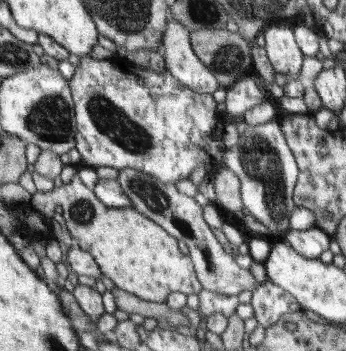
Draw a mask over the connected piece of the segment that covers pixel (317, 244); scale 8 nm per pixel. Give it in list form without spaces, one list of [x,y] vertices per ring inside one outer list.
[[[316,225],[304,231],[288,230],[282,235],[283,240],[306,259],[316,259],[322,251],[328,249],[328,234]]]

